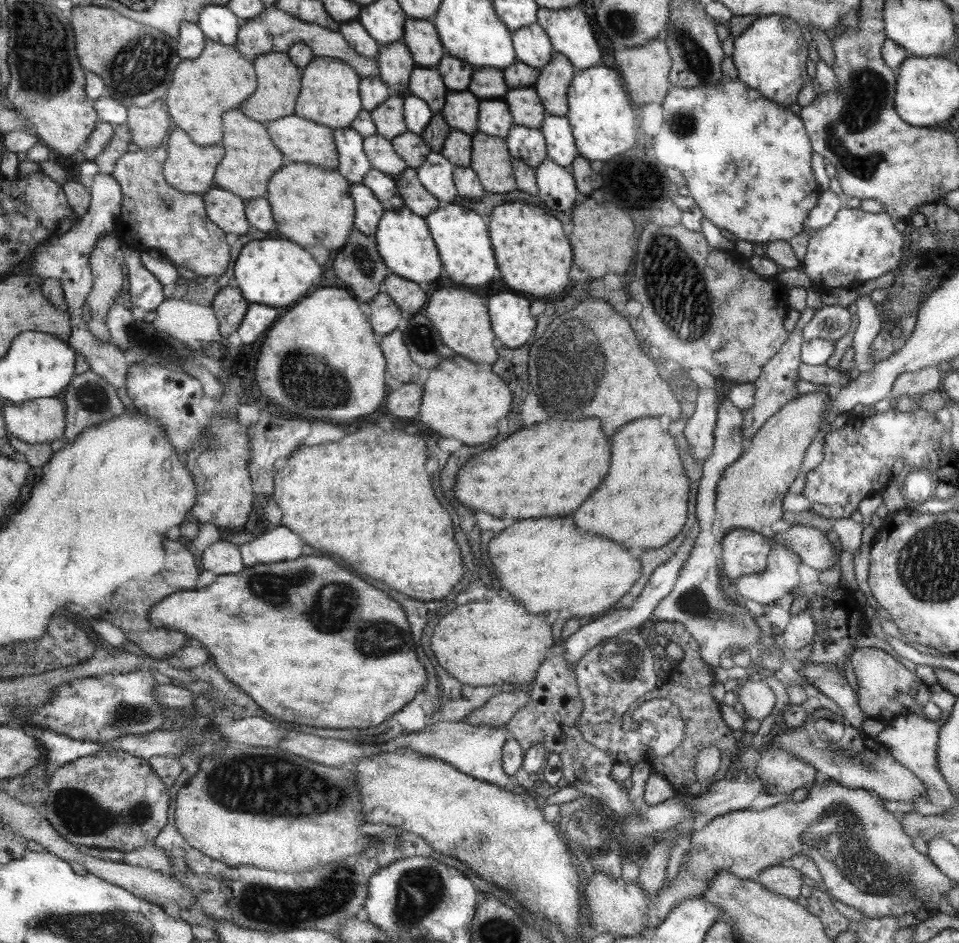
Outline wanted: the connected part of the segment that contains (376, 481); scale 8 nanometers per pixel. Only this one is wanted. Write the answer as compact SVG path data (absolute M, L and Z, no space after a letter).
M369 426L361 432L347 434L335 444L296 448L274 476L272 495L281 510L281 526L289 528L307 546L339 556L353 570L381 580L401 594L425 602L447 596L451 586L461 578L463 566L453 542L451 520L437 504L423 470L425 444L421 438L407 436L397 427L385 432Z

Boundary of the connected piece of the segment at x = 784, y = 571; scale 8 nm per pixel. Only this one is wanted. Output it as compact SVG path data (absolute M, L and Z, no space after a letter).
M774 543L774 547L767 558L767 566L761 572L751 576L734 579L731 583L739 597L755 601L761 605L780 599L785 592L795 589L797 580L797 564L799 555L789 550L784 544Z

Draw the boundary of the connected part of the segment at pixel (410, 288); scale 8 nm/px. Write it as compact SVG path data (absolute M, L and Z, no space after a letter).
M389 275L385 278L383 290L393 299L403 314L407 317L415 315L425 304L425 292L417 283L409 282L409 279L397 275Z

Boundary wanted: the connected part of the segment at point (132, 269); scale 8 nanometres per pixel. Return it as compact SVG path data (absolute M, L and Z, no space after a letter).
M128 251L125 258L129 266L128 294L130 301L141 310L152 312L159 308L166 298L163 294L162 284L141 264L139 252Z

